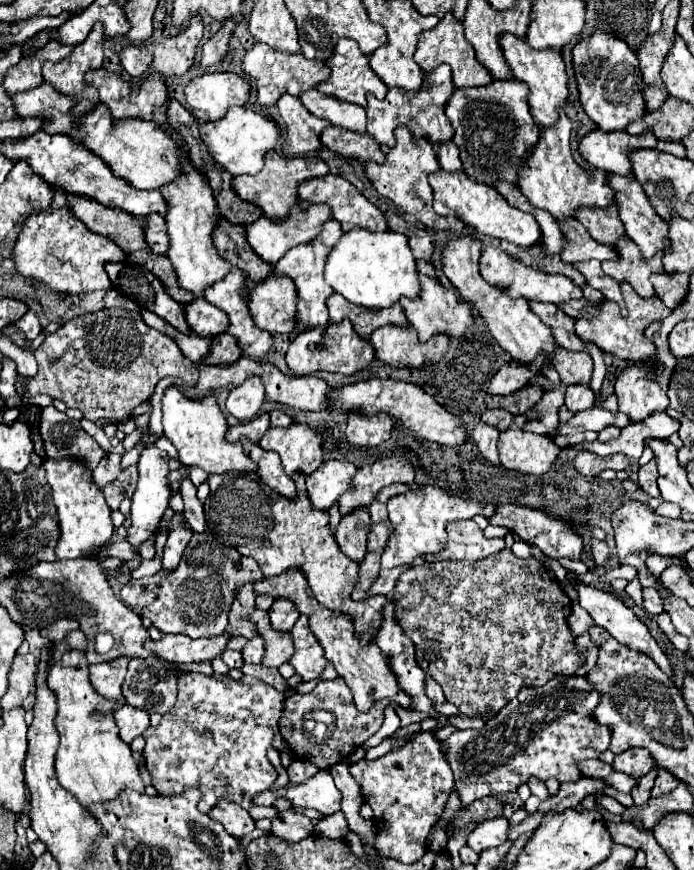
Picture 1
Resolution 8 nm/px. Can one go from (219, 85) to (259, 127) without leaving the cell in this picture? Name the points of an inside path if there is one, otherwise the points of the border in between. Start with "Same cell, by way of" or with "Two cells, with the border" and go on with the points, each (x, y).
Two cells, with the border (200, 123), (221, 120), (222, 118), (224, 118), (224, 116), (226, 116), (228, 110), (231, 110), (233, 107), (248, 106)

